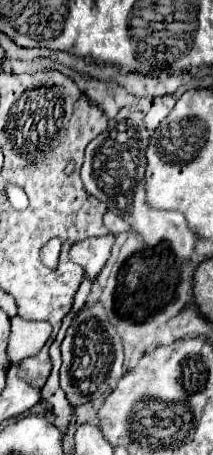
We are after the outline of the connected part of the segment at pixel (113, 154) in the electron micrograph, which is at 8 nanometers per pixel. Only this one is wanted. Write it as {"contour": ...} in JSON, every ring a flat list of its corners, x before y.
{"contour":[[123,108,119,114,109,120,109,128,101,132,85,150,85,162,81,166,81,180,85,190,107,204,111,212,121,216,129,226,139,232,147,246,157,246,159,242,167,242,177,256,177,260,187,260,193,252,193,244,197,236,189,230,183,214,155,210,147,204,145,196,145,152,149,146,151,134,145,128,143,112]]}

